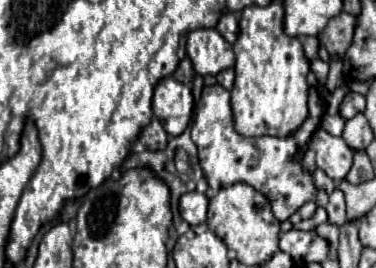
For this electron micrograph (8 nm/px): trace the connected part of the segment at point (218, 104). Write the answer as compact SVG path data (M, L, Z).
M220 84L204 86L202 96L196 104L194 124L192 124L192 140L198 146L198 158L200 166L204 170L204 176L214 192L218 192L224 186L232 186L238 182L250 184L258 192L262 192L270 204L274 216L284 222L288 220L302 204L316 200L316 186L312 172L304 170L302 164L302 148L310 142L314 128L320 126L322 114L324 114L324 96L320 94L320 88L310 88L308 98L308 118L302 122L298 130L294 130L286 138L276 136L260 136L260 138L244 138L234 130L234 114L230 106L230 92L222 88Z

